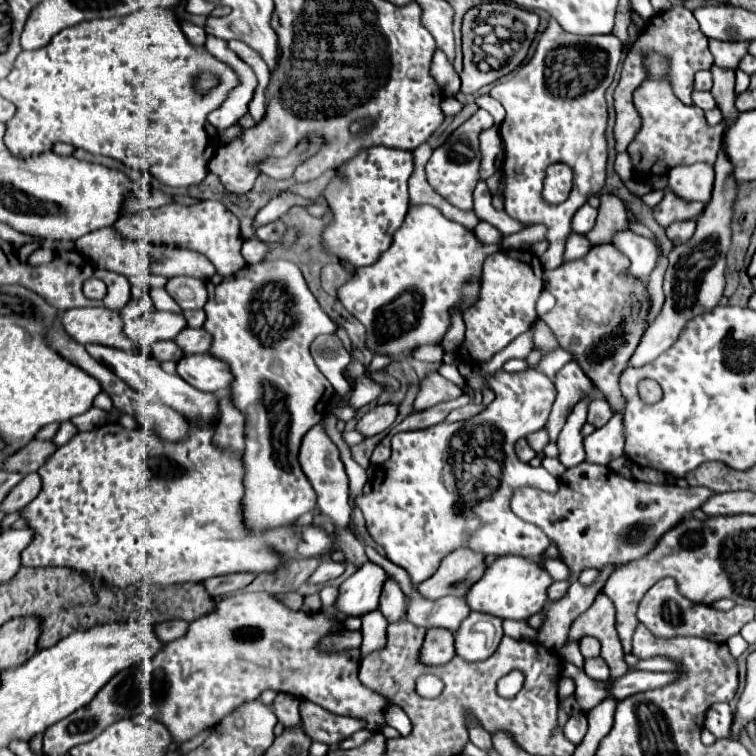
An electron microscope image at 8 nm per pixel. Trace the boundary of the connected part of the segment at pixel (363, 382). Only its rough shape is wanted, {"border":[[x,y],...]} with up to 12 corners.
{"border":[[358,376],[350,404],[354,408],[376,400],[384,388]]}

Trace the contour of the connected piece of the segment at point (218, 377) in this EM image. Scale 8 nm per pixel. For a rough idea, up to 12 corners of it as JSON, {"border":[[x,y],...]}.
{"border":[[212,354],[178,362],[178,374],[204,392],[232,384],[230,366]]}

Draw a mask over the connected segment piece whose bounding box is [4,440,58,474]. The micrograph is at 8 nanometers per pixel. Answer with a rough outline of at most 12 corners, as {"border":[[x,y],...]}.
{"border":[[32,440],[4,470],[36,472],[56,452],[52,440]]}

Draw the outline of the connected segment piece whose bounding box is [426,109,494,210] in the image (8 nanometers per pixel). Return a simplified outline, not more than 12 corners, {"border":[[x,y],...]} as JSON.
{"border":[[479,109],[428,164],[428,184],[460,210],[472,210],[480,132],[494,118]]}

